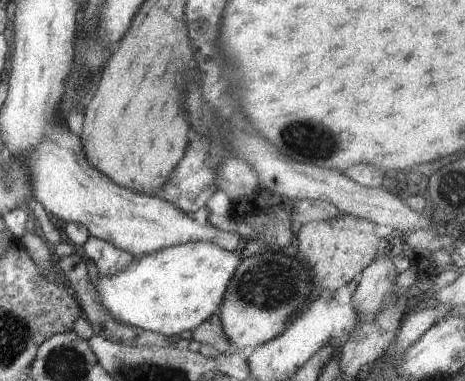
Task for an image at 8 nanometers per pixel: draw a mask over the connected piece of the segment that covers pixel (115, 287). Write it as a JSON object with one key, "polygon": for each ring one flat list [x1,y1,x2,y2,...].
{"polygon":[[189,242,175,246,170,245,154,254,136,257,131,264,114,276,107,276,106,274,101,276,98,273,94,290,100,297,102,306,105,306,108,313,113,318,117,318,118,322,171,337,172,335,179,335,183,331,194,330,213,317,215,313,219,313,228,283,239,267,239,263,241,263,239,251,224,250,213,242]]}

